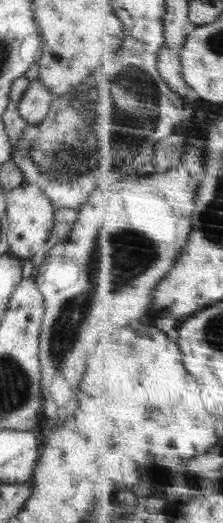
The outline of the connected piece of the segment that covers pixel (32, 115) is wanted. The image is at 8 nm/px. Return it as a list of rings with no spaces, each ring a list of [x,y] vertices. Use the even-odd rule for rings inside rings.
[[[39,80],[29,83],[18,103],[18,111],[28,123],[37,126],[50,113],[53,93]]]

